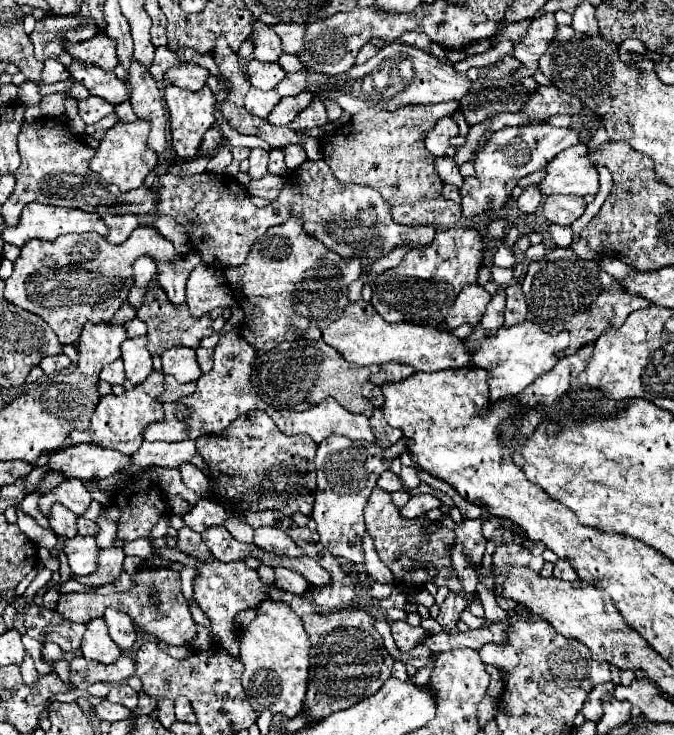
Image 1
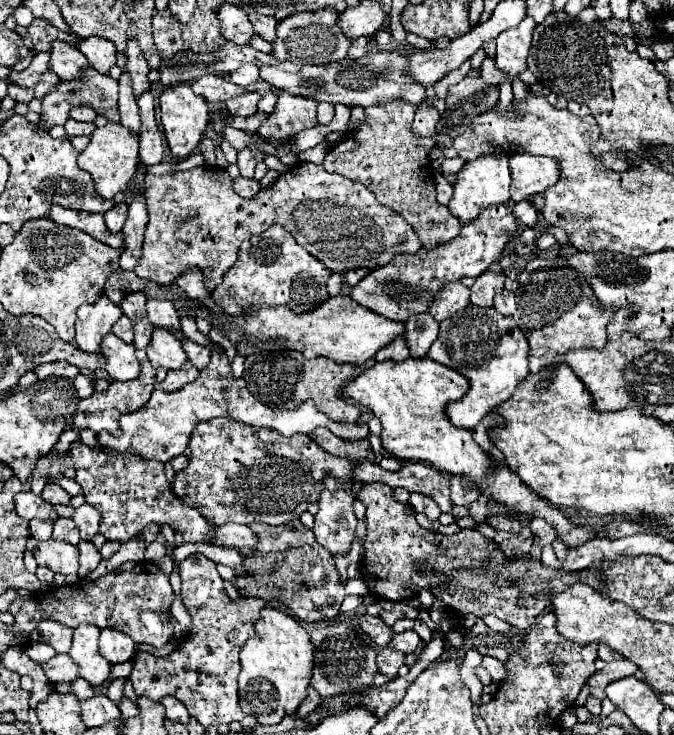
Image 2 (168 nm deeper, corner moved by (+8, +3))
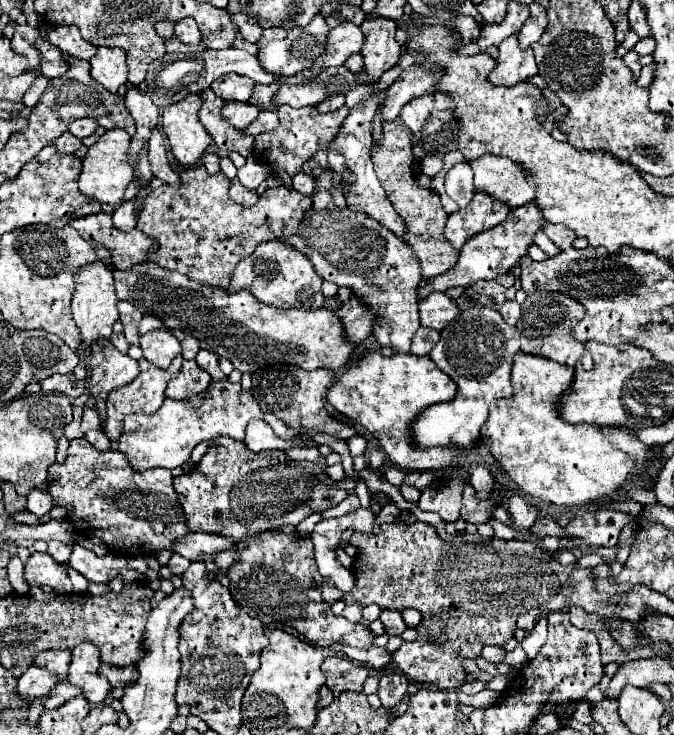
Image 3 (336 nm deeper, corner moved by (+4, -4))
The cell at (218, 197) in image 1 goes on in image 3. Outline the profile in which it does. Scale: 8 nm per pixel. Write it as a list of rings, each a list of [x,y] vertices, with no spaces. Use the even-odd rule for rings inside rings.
[[[197,165],[195,169],[187,169],[181,173],[179,189],[171,185],[161,185],[153,189],[147,195],[147,203],[143,203],[143,211],[139,213],[137,227],[149,237],[159,241],[159,251],[151,253],[147,261],[183,273],[189,279],[195,279],[203,285],[227,287],[235,265],[243,257],[251,255],[259,243],[275,241],[275,239],[285,241],[297,251],[301,251],[303,255],[307,255],[307,259],[315,265],[315,271],[321,279],[331,281],[337,287],[349,287],[353,295],[359,295],[359,299],[363,299],[363,303],[371,307],[371,313],[375,317],[381,317],[381,321],[375,325],[373,331],[381,347],[391,345],[395,353],[407,353],[411,347],[411,337],[419,329],[419,311],[417,311],[417,285],[421,281],[419,259],[403,239],[391,235],[391,231],[385,229],[381,223],[377,223],[375,219],[363,213],[353,213],[347,207],[339,209],[329,195],[331,185],[333,185],[331,173],[325,171],[317,177],[317,191],[311,197],[305,197],[281,185],[275,189],[267,189],[259,197],[259,201],[247,209],[229,199],[227,195],[229,183],[223,173],[209,175],[203,165]]]

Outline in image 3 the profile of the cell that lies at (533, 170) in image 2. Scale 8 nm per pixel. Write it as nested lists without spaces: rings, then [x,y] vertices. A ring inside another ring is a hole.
[[[481,155],[479,159],[469,159],[467,163],[471,165],[471,169],[475,173],[475,185],[473,185],[475,193],[487,193],[493,199],[507,203],[511,209],[533,201],[535,185],[531,181],[527,181],[523,167],[513,163],[511,159],[503,159],[503,157],[497,157],[497,155]]]

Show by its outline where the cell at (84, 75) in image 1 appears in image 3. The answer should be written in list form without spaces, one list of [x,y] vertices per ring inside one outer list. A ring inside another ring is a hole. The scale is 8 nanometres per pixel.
[[[39,39],[39,43],[35,43],[35,47],[41,53],[41,73],[51,79],[51,77],[61,77],[67,71],[67,63],[61,59],[61,51],[51,45],[45,39]]]

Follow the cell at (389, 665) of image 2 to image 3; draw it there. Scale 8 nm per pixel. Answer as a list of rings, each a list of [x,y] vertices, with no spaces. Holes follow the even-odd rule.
[[[387,673],[379,679],[379,699],[383,703],[383,707],[393,709],[405,695],[407,695],[407,677],[401,673]]]

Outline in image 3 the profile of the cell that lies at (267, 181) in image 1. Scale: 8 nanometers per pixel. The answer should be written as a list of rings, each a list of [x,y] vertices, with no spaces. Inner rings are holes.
[[[233,179],[233,181],[231,181],[229,197],[231,197],[235,203],[243,205],[243,207],[251,207],[251,205],[255,205],[255,203],[257,203],[257,199],[259,199],[259,197],[257,197],[257,193],[255,193],[255,191],[245,189],[245,187],[239,183],[239,179]]]

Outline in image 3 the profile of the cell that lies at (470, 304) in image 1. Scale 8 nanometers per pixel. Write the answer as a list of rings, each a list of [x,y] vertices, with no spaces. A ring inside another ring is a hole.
[[[433,291],[427,297],[419,297],[419,319],[423,327],[439,331],[447,327],[457,315],[459,315],[459,309],[455,301],[445,293]]]

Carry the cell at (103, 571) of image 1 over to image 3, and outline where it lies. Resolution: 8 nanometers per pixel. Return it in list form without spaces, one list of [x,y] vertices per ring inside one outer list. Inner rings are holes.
[[[75,545],[71,549],[71,557],[67,561],[69,567],[79,571],[87,581],[91,583],[109,583],[111,579],[119,577],[125,585],[129,585],[133,579],[141,581],[143,575],[139,571],[131,571],[125,555],[107,553],[103,557],[97,557],[93,551]]]

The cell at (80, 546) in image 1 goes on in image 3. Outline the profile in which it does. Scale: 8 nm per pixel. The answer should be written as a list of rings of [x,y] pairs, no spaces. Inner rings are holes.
[[[31,553],[25,563],[25,581],[29,587],[33,585],[49,585],[57,593],[71,593],[71,581],[67,577],[67,565],[55,563],[47,553]]]

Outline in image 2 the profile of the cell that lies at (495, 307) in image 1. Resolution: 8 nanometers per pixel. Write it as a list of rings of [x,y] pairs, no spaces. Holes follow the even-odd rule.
[[[485,272],[471,286],[471,302],[475,306],[491,308],[495,294],[503,290],[503,282],[505,282],[505,274],[503,272]]]

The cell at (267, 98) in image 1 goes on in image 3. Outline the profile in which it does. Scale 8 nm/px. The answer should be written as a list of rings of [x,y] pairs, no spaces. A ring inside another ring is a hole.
[[[225,103],[221,107],[221,117],[235,129],[245,129],[257,115],[259,109],[249,103]]]

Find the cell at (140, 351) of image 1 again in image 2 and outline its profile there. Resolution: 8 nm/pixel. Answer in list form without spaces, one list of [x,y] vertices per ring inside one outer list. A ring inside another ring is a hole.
[[[115,334],[103,338],[103,356],[107,358],[107,372],[113,380],[133,380],[139,376],[139,360],[135,356],[135,346],[123,342]]]

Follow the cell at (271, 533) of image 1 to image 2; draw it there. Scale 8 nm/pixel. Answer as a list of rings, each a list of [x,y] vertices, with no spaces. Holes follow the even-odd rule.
[[[225,524],[215,530],[211,538],[215,538],[217,544],[227,548],[255,548],[255,536],[249,526],[241,524]]]

